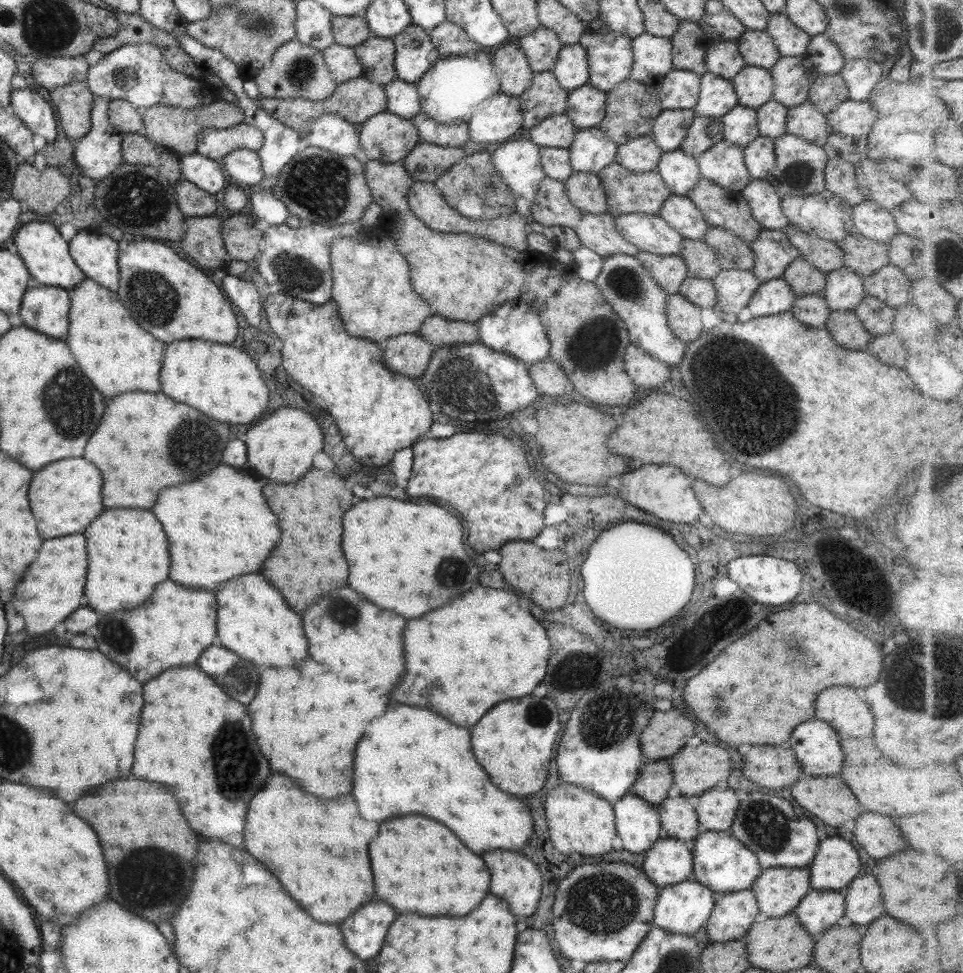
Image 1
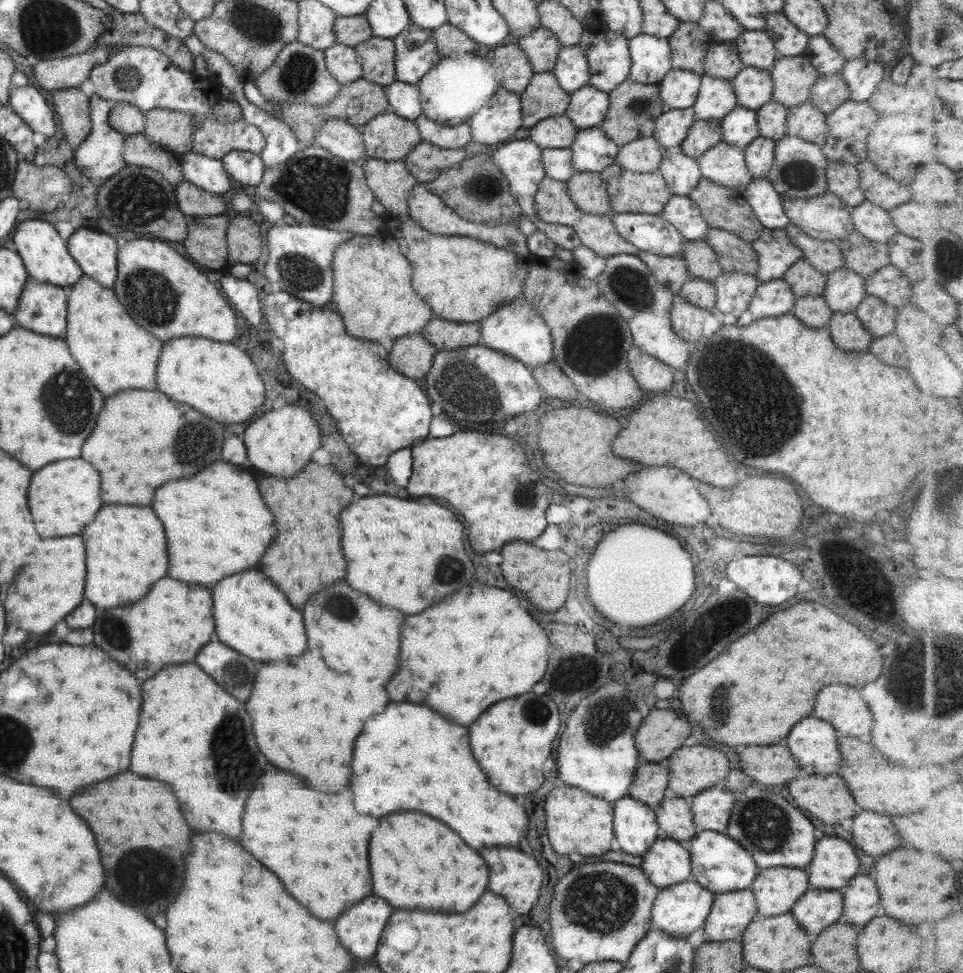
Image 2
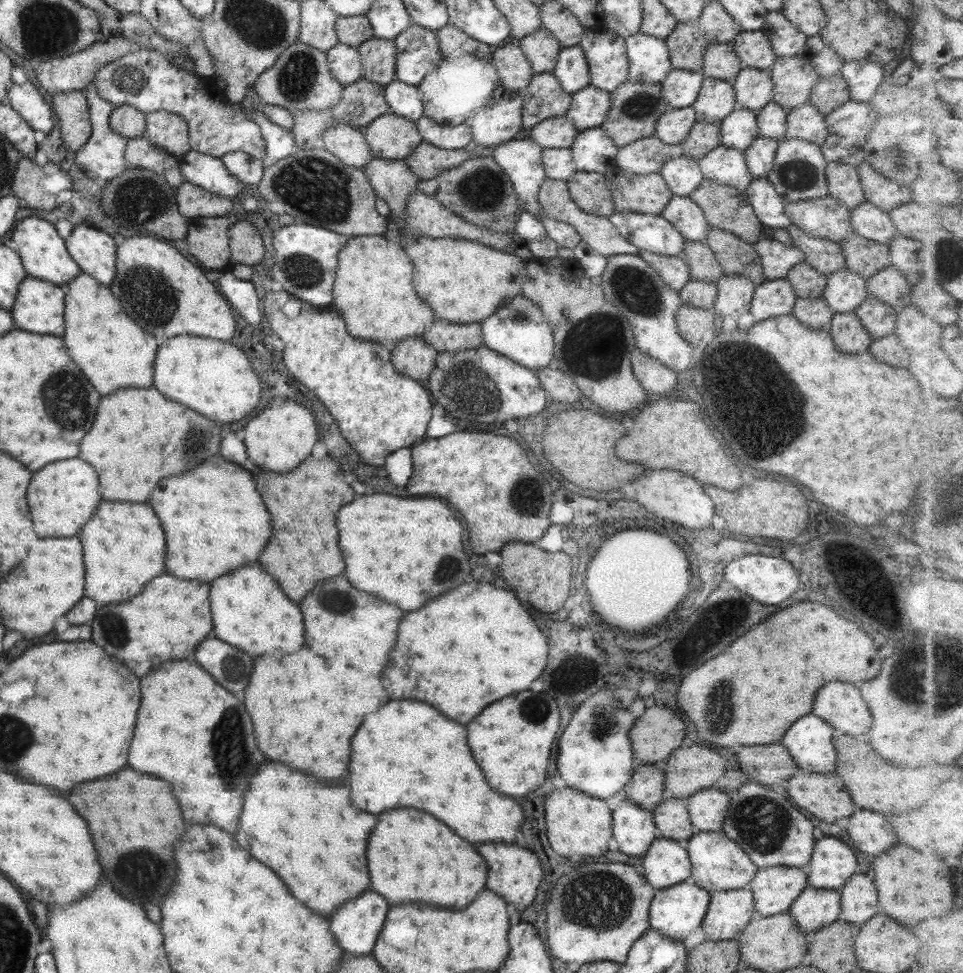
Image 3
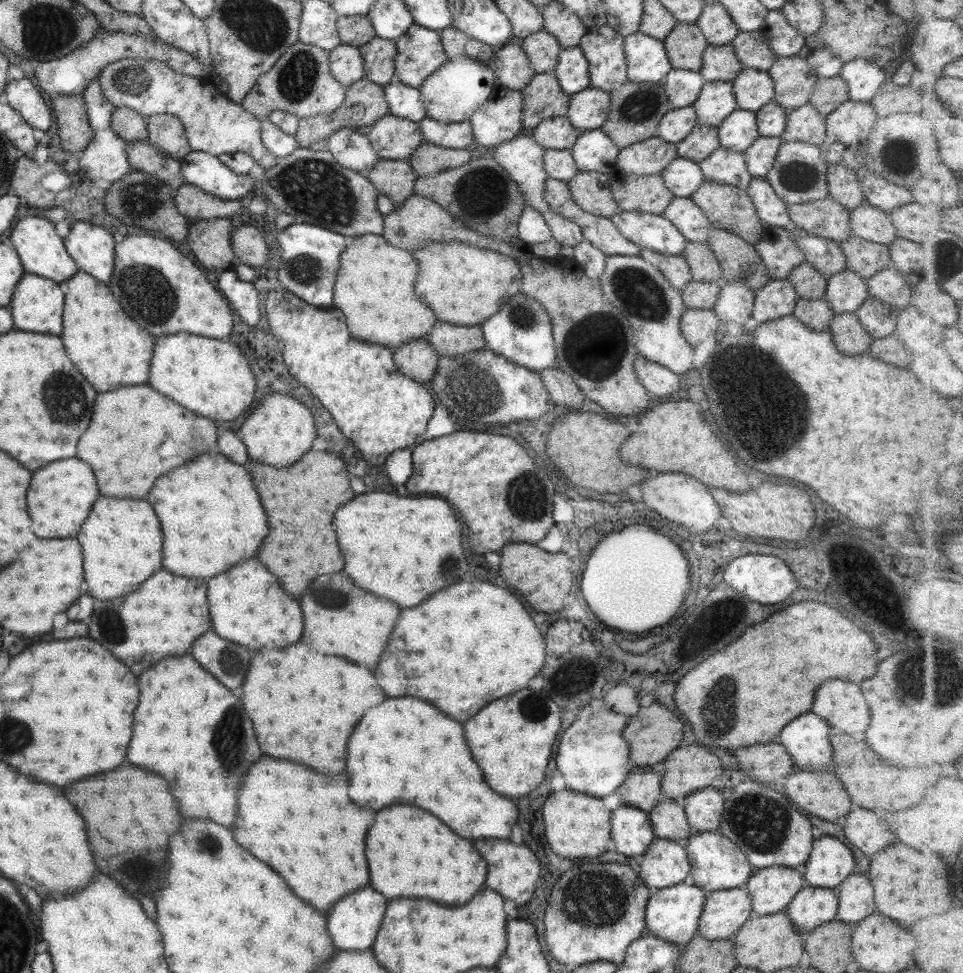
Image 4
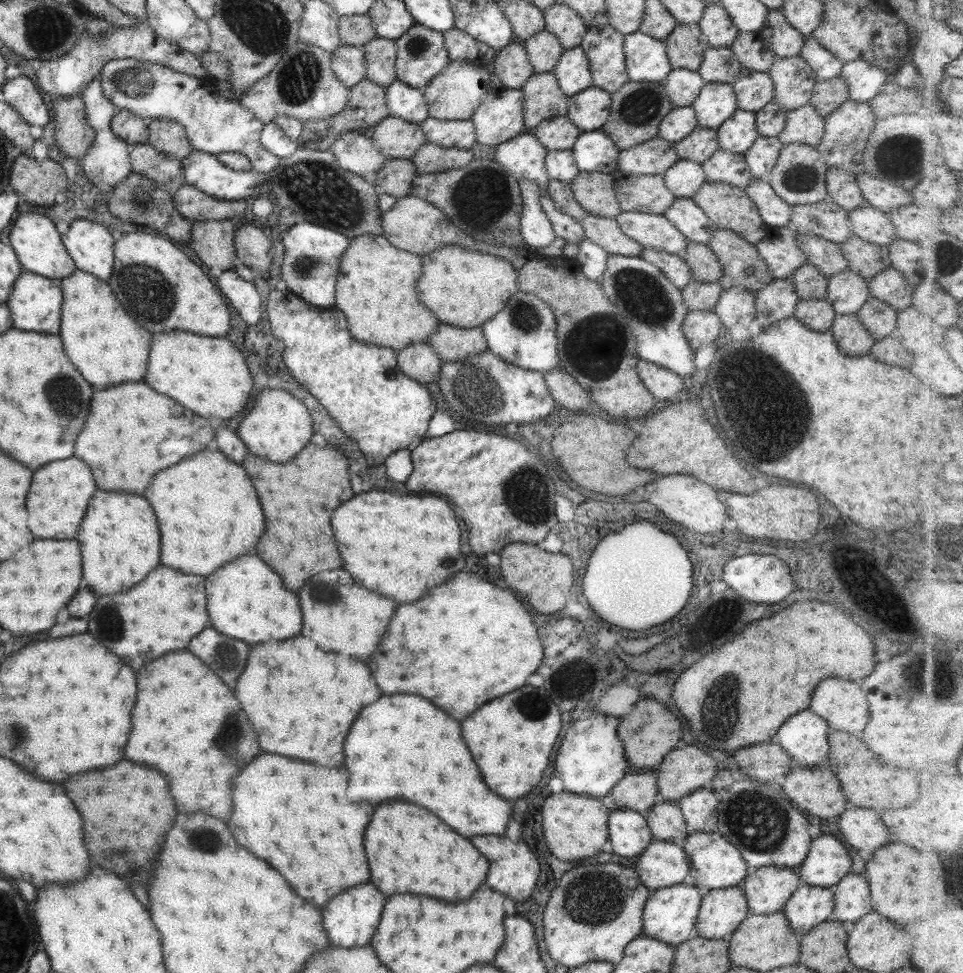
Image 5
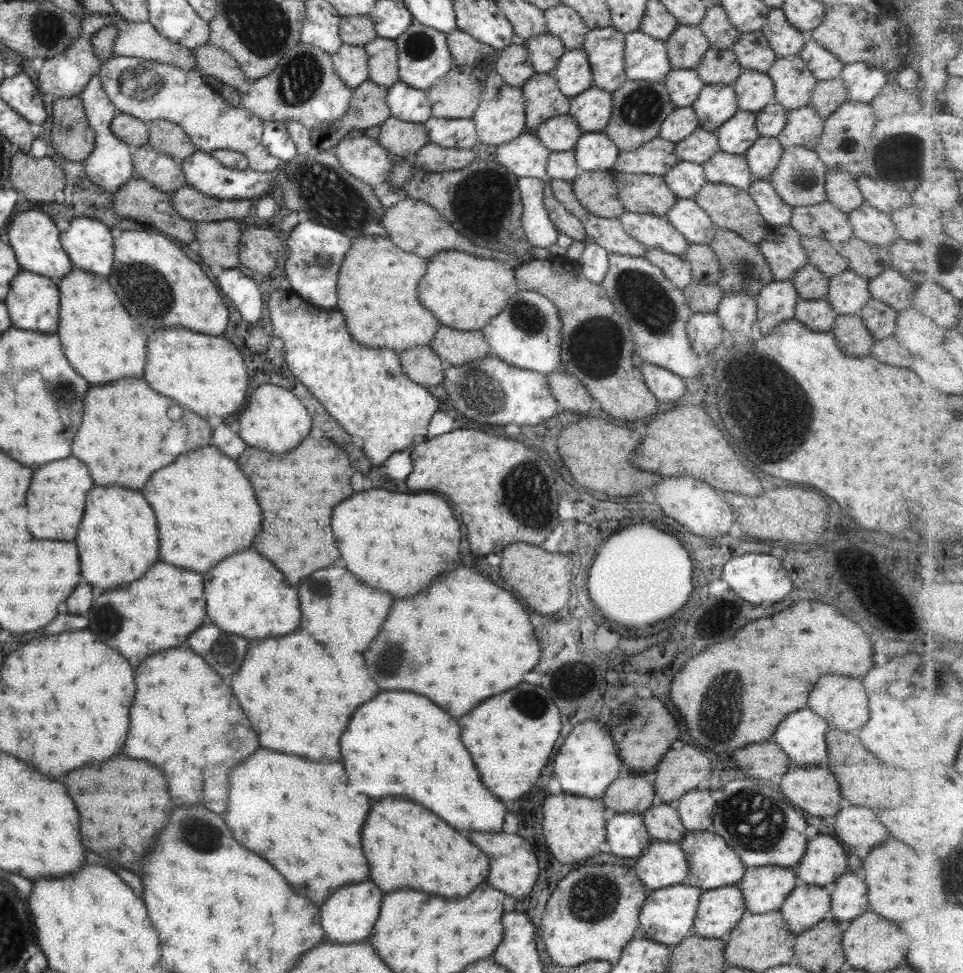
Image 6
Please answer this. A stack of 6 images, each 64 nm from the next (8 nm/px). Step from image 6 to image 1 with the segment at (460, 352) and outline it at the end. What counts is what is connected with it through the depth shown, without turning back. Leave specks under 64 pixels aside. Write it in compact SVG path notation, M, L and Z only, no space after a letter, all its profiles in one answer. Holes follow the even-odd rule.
M431 314L430 318L423 321L422 326L423 328L419 326L417 334L434 346L459 346L479 342L476 323L443 319Z

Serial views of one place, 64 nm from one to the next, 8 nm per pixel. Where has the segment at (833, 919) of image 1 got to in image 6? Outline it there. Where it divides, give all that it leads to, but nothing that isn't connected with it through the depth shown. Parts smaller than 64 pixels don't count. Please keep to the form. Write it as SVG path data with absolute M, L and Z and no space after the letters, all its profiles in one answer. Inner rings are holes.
M803 884L793 887L777 911L781 914L786 929L796 936L828 917L829 902L828 887Z

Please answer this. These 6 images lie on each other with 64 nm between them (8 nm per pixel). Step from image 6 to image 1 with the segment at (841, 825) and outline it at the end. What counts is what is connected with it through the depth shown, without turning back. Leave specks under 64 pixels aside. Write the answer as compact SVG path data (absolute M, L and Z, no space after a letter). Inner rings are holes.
M863 812L855 820L853 836L857 844L869 854L869 858L885 858L893 852L903 850L903 840L899 830L887 816L879 816L873 812Z

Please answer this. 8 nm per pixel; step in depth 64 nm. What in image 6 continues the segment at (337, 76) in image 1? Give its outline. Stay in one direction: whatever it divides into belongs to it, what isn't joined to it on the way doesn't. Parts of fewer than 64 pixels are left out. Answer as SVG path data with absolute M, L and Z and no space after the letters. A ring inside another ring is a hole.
M342 44L330 57L335 74L351 90L368 80L367 53L364 47Z

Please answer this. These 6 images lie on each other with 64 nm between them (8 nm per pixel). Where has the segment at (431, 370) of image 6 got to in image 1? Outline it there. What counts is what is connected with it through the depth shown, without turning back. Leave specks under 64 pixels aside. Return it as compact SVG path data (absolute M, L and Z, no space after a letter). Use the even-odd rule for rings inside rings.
M417 333L387 339L382 355L385 366L403 376L420 377L428 367L435 346Z

